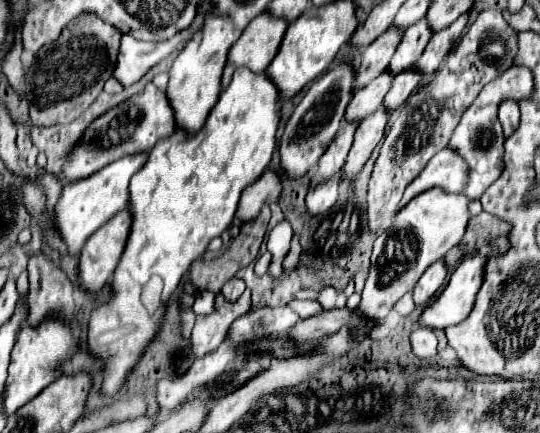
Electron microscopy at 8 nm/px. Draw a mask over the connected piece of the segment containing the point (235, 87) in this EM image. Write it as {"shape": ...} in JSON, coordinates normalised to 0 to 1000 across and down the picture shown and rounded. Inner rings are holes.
{"shape":[[[444,155],[444,159],[437,159],[437,169],[433,169],[433,182],[430,182],[430,192],[422,196],[422,206],[415,206],[411,215],[407,215],[407,229],[404,229],[404,238],[396,242],[396,252],[389,256],[389,266],[385,266],[385,275],[381,275],[381,284],[378,284],[378,293],[370,298],[370,303],[363,303],[359,312],[348,312],[337,293],[326,293],[326,303],[315,312],[315,316],[307,316],[307,321],[296,321],[293,330],[289,330],[289,339],[278,349],[278,358],[274,358],[274,372],[270,372],[270,381],[241,413],[241,487],[244,487],[244,533],[241,533],[241,547],[237,547],[237,561],[233,561],[233,575],[230,575],[230,584],[226,584],[226,598],[222,598],[222,607],[219,607],[219,617],[215,617],[215,626],[211,626],[211,658],[207,658],[207,672],[211,672],[211,686],[207,686],[207,695],[204,700],[196,700],[196,704],[189,704],[189,709],[181,709],[181,714],[174,714],[170,718],[170,732],[167,732],[167,755],[163,755],[163,797],[167,797],[167,811],[178,820],[178,824],[189,824],[193,834],[196,834],[196,866],[193,866],[193,908],[196,908],[196,917],[204,917],[204,912],[215,912],[219,908],[219,898],[230,889],[230,880],[233,880],[233,871],[237,871],[237,861],[244,857],[244,848],[259,834],[259,820],[263,820],[263,806],[267,801],[274,801],[274,788],[289,774],[289,764],[293,764],[293,746],[296,746],[296,737],[300,737],[300,723],[306,723],[309,691],[315,681],[320,679],[322,667],[333,658],[333,644],[337,644],[337,635],[348,626],[348,617],[356,612],[356,603],[359,598],[370,598],[374,589],[378,589],[378,580],[381,580],[381,566],[396,552],[396,547],[407,547],[422,524],[426,524],[426,515],[430,515],[430,506],[433,506],[433,492],[437,492],[437,483],[441,483],[441,464],[444,464],[444,450],[448,450],[448,441],[459,432],[459,427],[467,427],[489,395],[493,395],[493,386],[500,381],[500,367],[504,367],[504,353],[507,353],[507,344],[511,344],[511,298],[515,298],[515,284],[519,284],[519,242],[522,242],[522,229],[519,229],[519,210],[515,210],[515,201],[504,192],[504,182],[496,178],[496,169],[489,164],[489,169],[467,169],[467,164],[459,164],[459,159],[452,159],[452,155]],[[280,649],[281,654],[300,654],[302,667],[298,677],[298,707],[287,718],[278,721],[261,693],[261,679],[267,661]]]}

